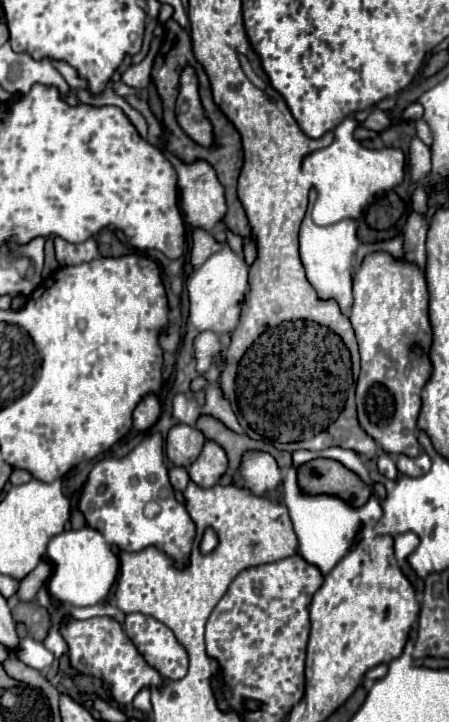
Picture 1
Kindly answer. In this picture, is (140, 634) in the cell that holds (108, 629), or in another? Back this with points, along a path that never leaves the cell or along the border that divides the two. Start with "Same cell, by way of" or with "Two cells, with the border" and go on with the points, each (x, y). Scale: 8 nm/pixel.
Two cells, with the border (124, 624), (125, 634), (135, 645), (137, 652), (164, 679)

